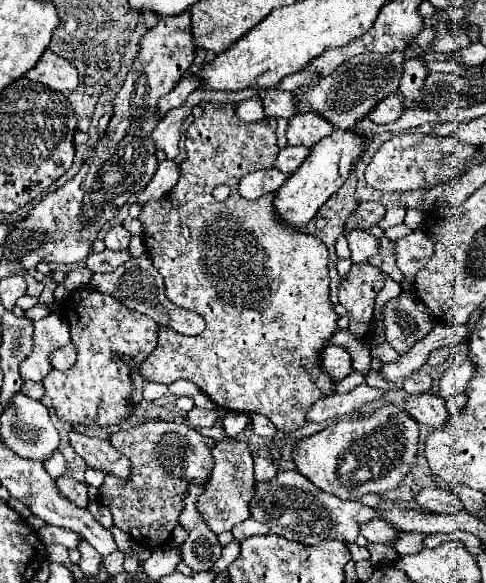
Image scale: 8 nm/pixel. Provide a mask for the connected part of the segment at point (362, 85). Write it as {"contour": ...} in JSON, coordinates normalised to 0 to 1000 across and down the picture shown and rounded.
{"contour":[[[874,48],[858,62],[858,79],[842,79],[829,89],[805,89],[805,93],[747,93],[747,96],[726,96],[714,103],[714,110],[702,110],[681,123],[677,130],[652,130],[648,148],[632,151],[611,151],[607,154],[607,175],[611,175],[611,192],[652,192],[669,206],[677,206],[689,220],[718,223],[726,220],[743,202],[751,202],[780,172],[796,168],[800,161],[817,158],[821,137],[829,130],[829,106],[846,99],[866,99],[874,89],[887,86],[887,72],[899,65],[895,48]]]}

